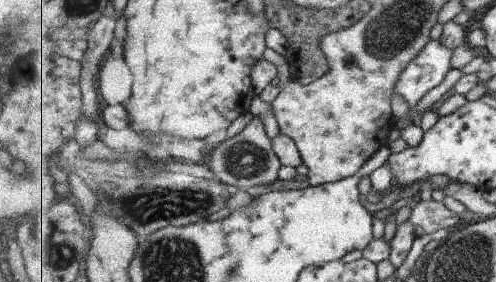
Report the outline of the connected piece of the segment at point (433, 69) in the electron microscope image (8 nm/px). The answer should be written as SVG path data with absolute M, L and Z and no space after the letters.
M429 40L429 44L421 50L421 54L409 62L396 86L396 93L401 94L415 108L419 100L433 90L447 74L453 70L451 66L453 49L442 45L440 40Z

